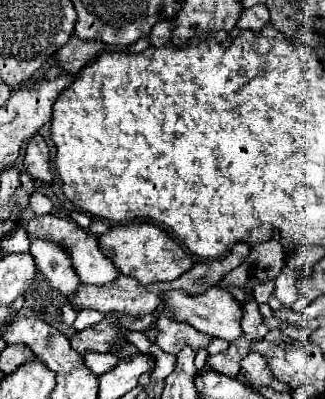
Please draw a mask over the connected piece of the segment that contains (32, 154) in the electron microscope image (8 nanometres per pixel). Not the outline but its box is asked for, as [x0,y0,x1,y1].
[24,135,54,183]

